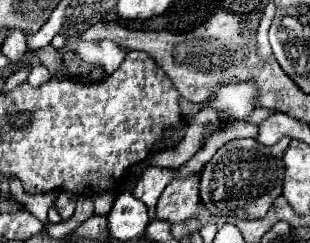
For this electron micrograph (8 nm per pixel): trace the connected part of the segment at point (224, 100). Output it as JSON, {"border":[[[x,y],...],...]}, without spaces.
{"border":[[[252,82],[236,84],[236,86],[228,84],[228,86],[216,88],[216,94],[214,94],[210,106],[216,106],[218,110],[224,110],[224,112],[232,114],[236,120],[244,120],[246,118],[246,122],[258,124],[268,114],[272,114],[272,110],[256,108],[254,100],[256,100],[256,86]]]}

